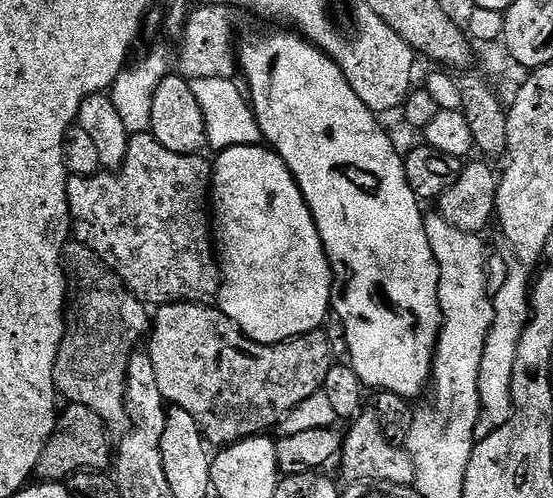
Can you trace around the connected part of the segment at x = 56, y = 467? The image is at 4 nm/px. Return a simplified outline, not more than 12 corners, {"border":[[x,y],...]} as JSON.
{"border":[[69,404],[35,473],[65,482],[105,472],[111,432],[95,410]]}

